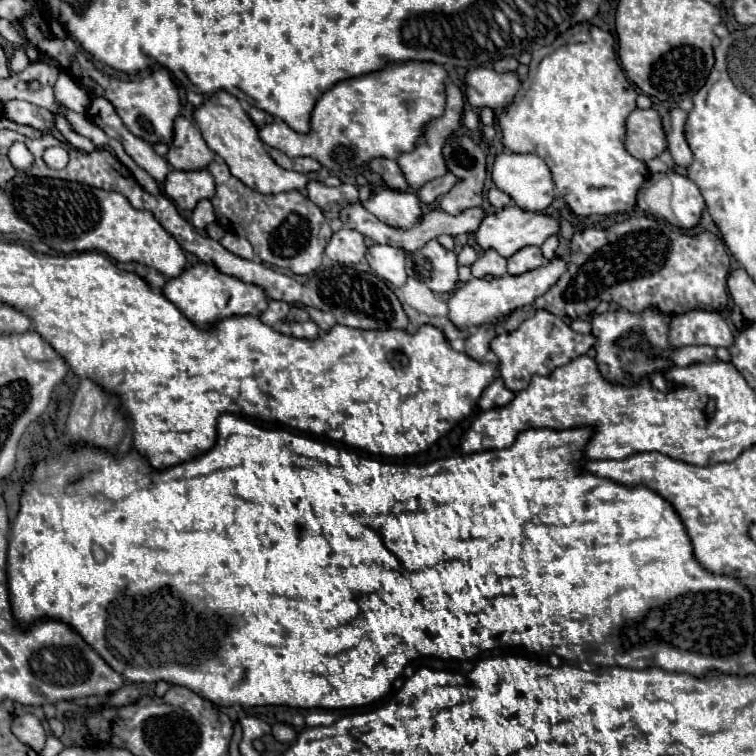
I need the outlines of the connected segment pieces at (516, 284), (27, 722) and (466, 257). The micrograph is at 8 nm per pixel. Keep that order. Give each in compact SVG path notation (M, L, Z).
M562 256L552 258L546 266L534 268L532 272L524 272L520 276L486 276L484 280L480 278L472 278L466 284L462 284L454 296L448 300L448 318L458 326L458 328L468 328L468 326L480 326L486 322L500 322L502 316L506 316L508 312L512 312L514 308L532 304L538 296L542 296L552 284L556 284L556 280L564 274L566 268L566 260Z
M22 714L16 716L12 722L12 732L16 734L18 740L34 748L36 752L42 752L44 742L46 742L46 732L42 728L42 722L34 714Z
M464 244L462 252L458 254L458 262L460 262L460 264L466 264L466 266L472 266L474 260L476 260L476 256L478 256L476 248L474 248L472 244Z

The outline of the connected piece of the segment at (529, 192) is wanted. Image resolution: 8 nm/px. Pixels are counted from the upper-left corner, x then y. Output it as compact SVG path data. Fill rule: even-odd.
M504 150L502 154L496 156L494 166L492 166L492 180L498 186L498 190L506 192L514 204L518 204L524 210L532 210L532 212L542 212L544 208L548 208L554 200L554 182L552 182L552 174L548 170L548 166L544 164L544 160L540 160L540 156L536 154L516 154L510 150Z

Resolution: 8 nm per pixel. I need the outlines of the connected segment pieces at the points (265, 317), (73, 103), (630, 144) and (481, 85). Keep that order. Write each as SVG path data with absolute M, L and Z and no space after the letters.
M270 300L266 312L260 316L260 320L262 320L264 324L268 324L268 326L278 324L278 322L282 322L282 320L286 318L288 310L290 310L290 304L288 304L288 302L282 302L282 300Z
M60 72L54 86L54 96L58 102L74 112L86 112L90 106L90 96L86 94L86 90L76 82L76 78L66 72Z
M636 108L626 118L626 138L624 146L634 158L648 162L666 150L664 130L656 110Z
M472 68L466 78L466 98L474 108L504 108L520 88L520 78L514 72L498 74L492 68Z

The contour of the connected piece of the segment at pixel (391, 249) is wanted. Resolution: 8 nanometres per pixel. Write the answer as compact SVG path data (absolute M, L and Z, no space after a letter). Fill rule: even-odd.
M372 244L366 252L366 260L370 268L382 276L386 282L402 288L406 282L406 268L404 268L404 250L388 244Z

